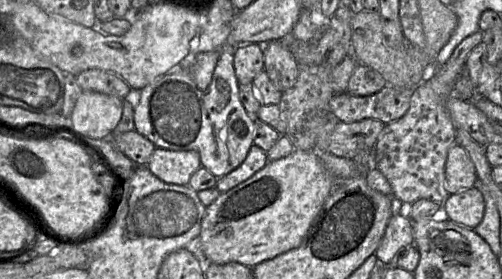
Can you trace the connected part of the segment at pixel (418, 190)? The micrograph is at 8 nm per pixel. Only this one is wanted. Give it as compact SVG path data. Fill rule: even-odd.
M478 30L465 38L442 65L433 65L426 79L411 92L410 106L399 120L386 124L375 144L375 162L378 169L388 180L395 196L409 206L419 199L427 199L443 205L452 195L446 190L445 165L449 148L456 143L456 129L447 110L447 100L454 94L457 75L474 47L481 43L483 32Z

